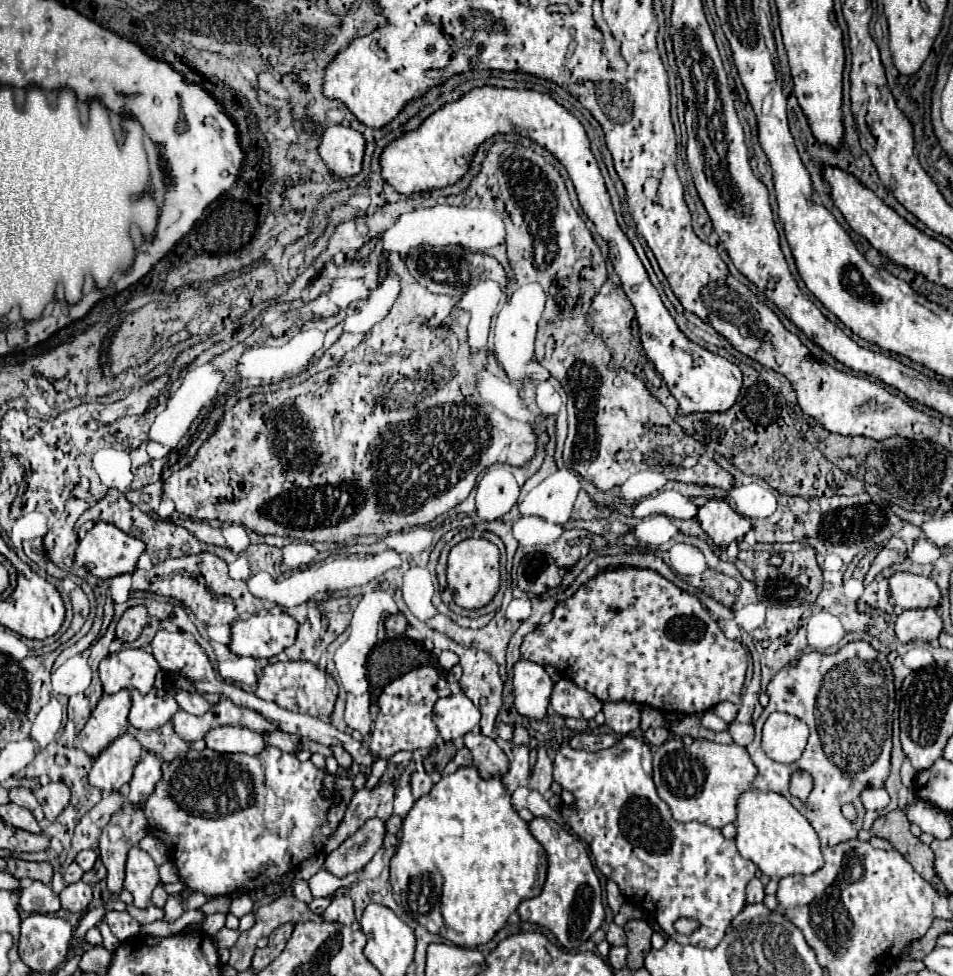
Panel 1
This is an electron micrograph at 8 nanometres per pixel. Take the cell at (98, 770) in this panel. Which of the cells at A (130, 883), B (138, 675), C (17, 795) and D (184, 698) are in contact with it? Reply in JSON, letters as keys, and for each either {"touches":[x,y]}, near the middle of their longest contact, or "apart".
{"A":"apart","B":"apart","C":"apart","D":"apart"}

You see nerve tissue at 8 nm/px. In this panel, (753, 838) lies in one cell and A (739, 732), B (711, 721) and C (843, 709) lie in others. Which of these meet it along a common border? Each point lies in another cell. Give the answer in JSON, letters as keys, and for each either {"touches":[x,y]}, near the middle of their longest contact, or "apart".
{"A":"apart","B":"apart","C":{"touches":[795,808]}}

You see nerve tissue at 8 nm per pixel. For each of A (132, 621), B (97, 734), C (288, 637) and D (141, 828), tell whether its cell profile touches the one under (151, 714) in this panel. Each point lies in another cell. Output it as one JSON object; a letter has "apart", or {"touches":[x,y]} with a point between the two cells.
{"A":"apart","B":{"touches":[130,706]},"C":"apart","D":"apart"}

